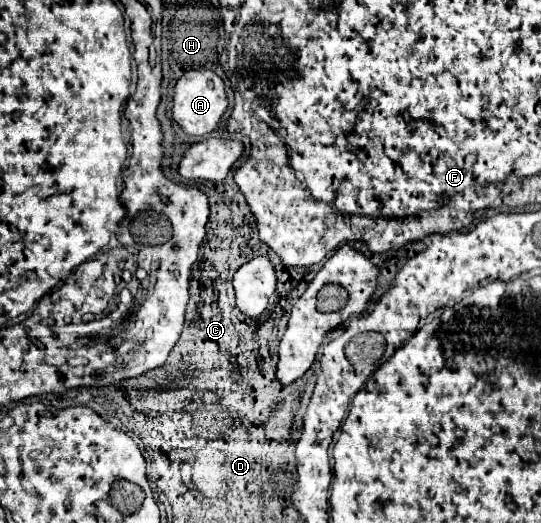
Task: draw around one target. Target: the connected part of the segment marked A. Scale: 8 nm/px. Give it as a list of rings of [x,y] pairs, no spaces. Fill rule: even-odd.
[[[192,69],[186,71],[176,87],[174,87],[174,99],[172,99],[172,119],[192,137],[204,137],[218,129],[218,123],[222,115],[228,109],[228,97],[224,91],[224,81],[208,69]]]

